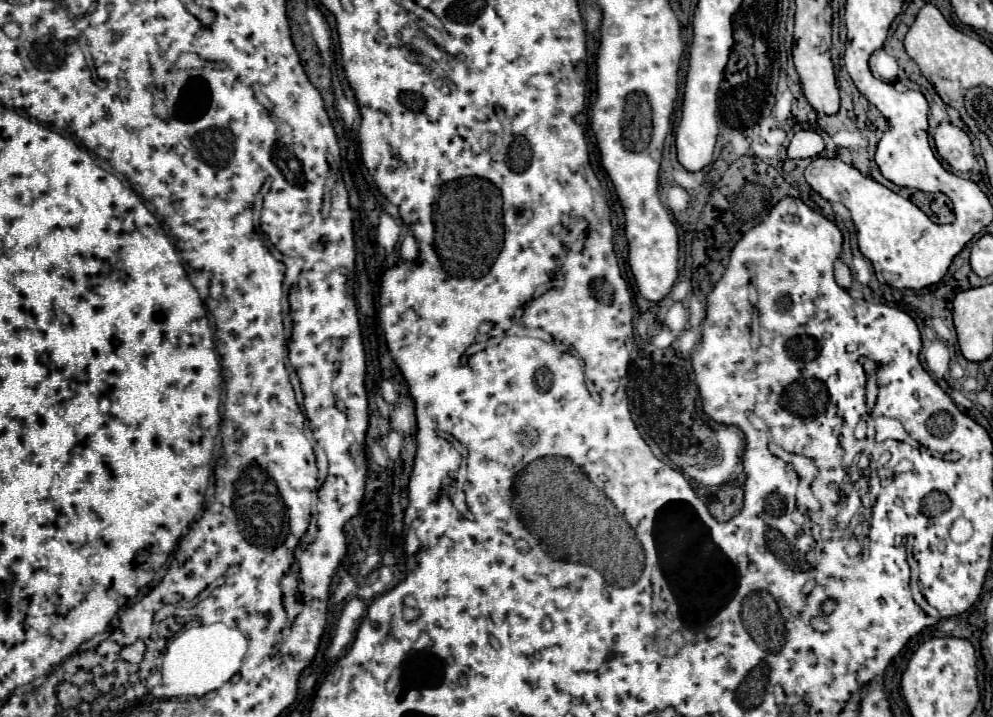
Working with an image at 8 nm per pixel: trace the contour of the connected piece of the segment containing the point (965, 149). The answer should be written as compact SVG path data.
M941 122L933 134L937 152L941 158L957 172L973 170L977 158L971 144L971 138L965 130L953 126L951 122Z

